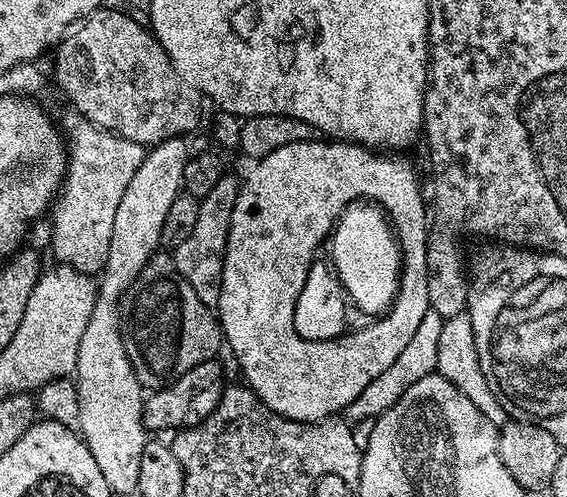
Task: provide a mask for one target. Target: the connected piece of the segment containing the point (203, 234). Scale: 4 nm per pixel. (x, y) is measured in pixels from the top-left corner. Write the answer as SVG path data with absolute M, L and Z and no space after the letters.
M216 183L209 189L212 190L200 199L198 223L195 224L194 231L175 246L174 260L176 270L192 284L201 299L212 307L220 300L220 276L224 266L226 243L230 235L230 219L234 211L236 193L228 183Z

